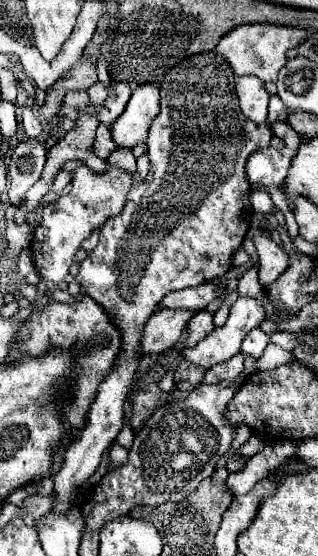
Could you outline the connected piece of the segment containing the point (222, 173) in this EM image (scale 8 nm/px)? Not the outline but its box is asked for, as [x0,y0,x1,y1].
[54,51,272,513]

